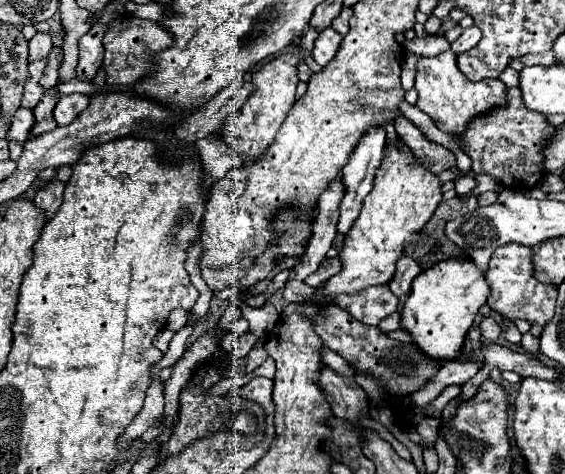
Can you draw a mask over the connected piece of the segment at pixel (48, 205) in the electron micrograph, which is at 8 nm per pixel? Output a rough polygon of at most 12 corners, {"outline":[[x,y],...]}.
{"outline":[[48,181],[36,191],[36,207],[50,219],[62,203],[64,183]]}

